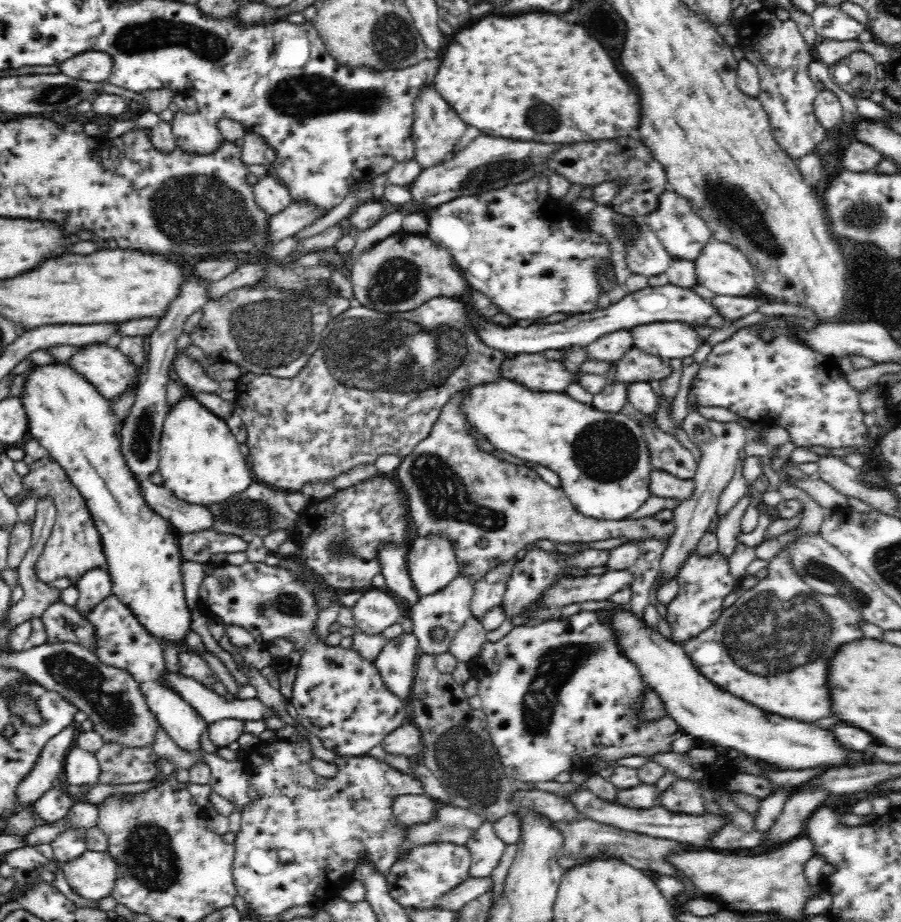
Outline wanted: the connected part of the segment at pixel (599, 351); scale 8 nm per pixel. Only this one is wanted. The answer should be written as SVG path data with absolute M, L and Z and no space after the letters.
M624 329L602 335L584 349L588 353L588 359L592 361L608 361L616 364L617 360L634 347L633 344L632 333L629 329Z

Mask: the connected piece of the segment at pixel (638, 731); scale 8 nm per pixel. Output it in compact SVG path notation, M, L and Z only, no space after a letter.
M578 612L566 618L554 618L537 624L528 626L514 627L502 640L496 643L486 642L483 645L481 654L469 663L471 677L479 683L478 696L482 699L481 708L487 718L487 729L492 738L493 746L499 755L501 764L504 766L506 775L518 782L548 782L554 780L562 772L572 773L572 760L576 756L580 758L590 758L590 756L602 756L604 762L618 761L619 759L631 756L652 757L657 754L672 751L672 742L674 734L680 730L678 723L669 715L660 718L660 720L645 720L639 716L641 704L644 702L644 685L640 671L637 665L629 660L619 646L620 638L613 632L609 620L603 622L601 614L596 612Z

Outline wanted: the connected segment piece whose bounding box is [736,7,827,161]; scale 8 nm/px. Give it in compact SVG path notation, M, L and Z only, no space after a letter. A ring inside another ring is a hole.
M764 7L758 12L748 12L741 18L742 27L737 33L737 45L758 71L760 94L757 99L769 116L775 142L795 161L814 148L826 137L826 129L817 121L813 102L820 87L810 79L808 64L813 61L809 46L791 18L779 20L772 9Z

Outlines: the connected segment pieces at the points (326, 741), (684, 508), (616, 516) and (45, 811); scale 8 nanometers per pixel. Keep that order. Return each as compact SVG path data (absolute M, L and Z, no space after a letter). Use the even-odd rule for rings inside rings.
M246 561L240 566L228 562L223 564L204 564L207 577L199 588L200 605L210 616L220 618L225 626L240 626L253 636L256 643L270 645L277 638L286 638L304 655L296 660L296 681L292 684L292 698L289 703L297 710L300 724L320 738L324 748L332 750L340 757L360 757L368 755L383 738L395 731L400 725L409 721L409 715L404 711L404 702L395 696L380 677L380 671L371 660L365 660L354 648L340 648L336 644L325 644L315 631L320 607L316 605L314 583L304 577L296 577L294 571L286 567L270 566L266 563ZM227 578L229 584L222 586L222 580Z
M690 411L688 416L680 425L688 438L698 446L701 452L701 458L697 464L694 475L694 494L688 500L679 501L677 507L673 510L674 534L669 538L669 543L664 549L660 559L658 588L664 586L666 582L676 579L680 568L684 566L684 560L688 554L695 550L697 544L708 530L710 522L717 514L717 504L720 495L726 488L726 485L732 480L734 468L738 460L743 458L744 446L751 439L751 431L754 428L747 429L740 422L714 422L706 420L698 411Z
M504 377L496 380L496 382L490 382L490 384L478 384L478 386L468 386L464 388L464 398L460 402L460 408L466 419L474 425L476 431L483 434L486 440L489 440L497 450L504 450L512 456L518 456L522 460L529 460L539 464L544 468L549 468L552 472L557 472L557 475L561 480L561 488L566 493L566 496L571 500L571 503L576 507L576 510L586 516L592 517L598 520L613 520L619 521L622 519L628 519L628 516L633 512L636 512L652 494L650 494L650 470L653 466L650 464L650 451L648 450L648 441L644 439L642 434L642 427L636 424L629 416L622 415L620 412L604 412L600 409L596 409L589 404L581 403L572 399L565 392L536 392L529 389L523 384L505 379Z
M64 789L47 790L32 805L35 808L35 814L44 819L47 823L56 822L60 818L69 814L69 810L76 803L75 797L68 794Z

